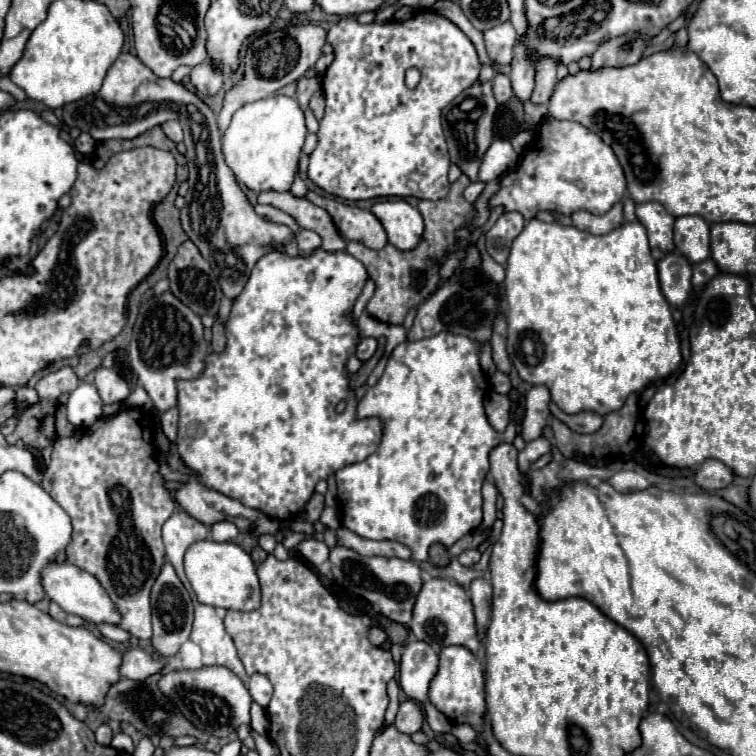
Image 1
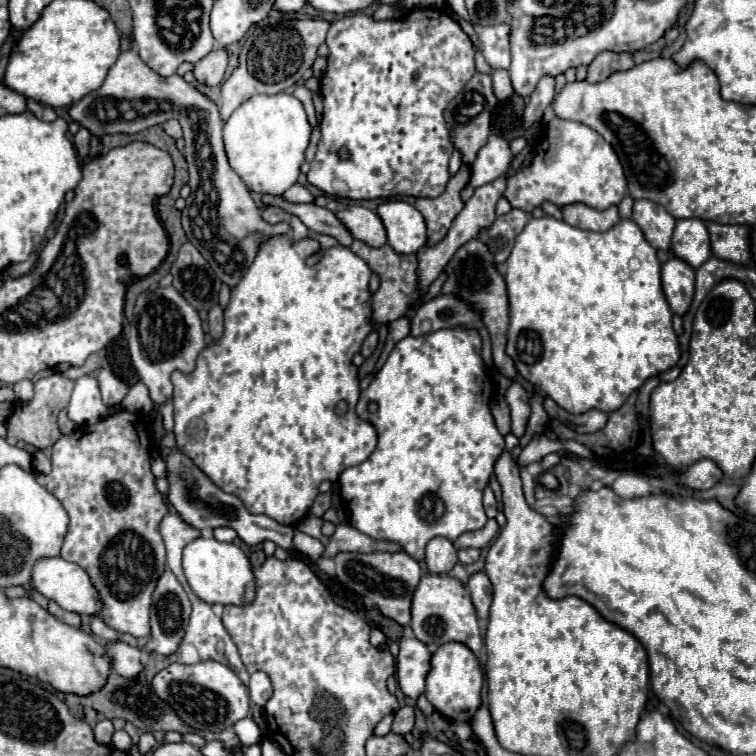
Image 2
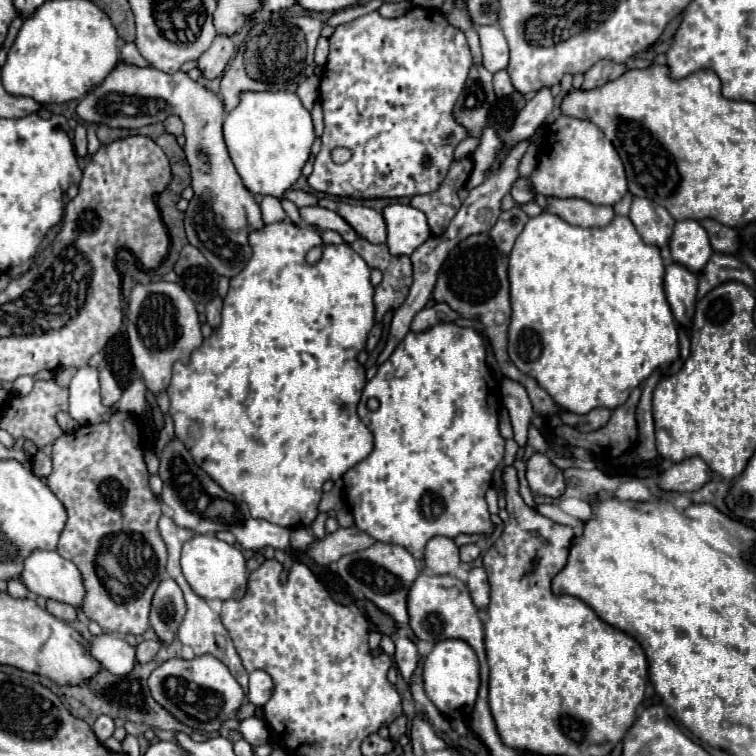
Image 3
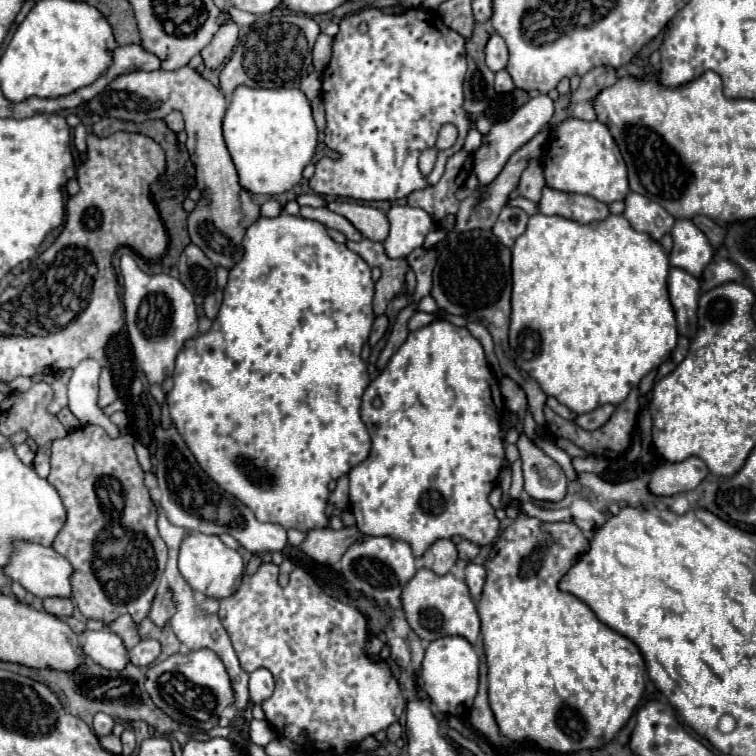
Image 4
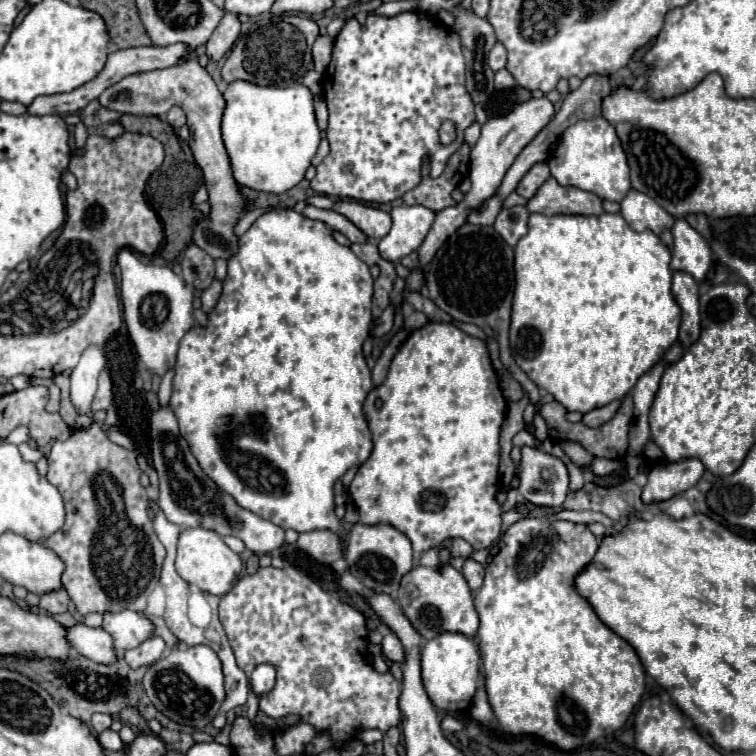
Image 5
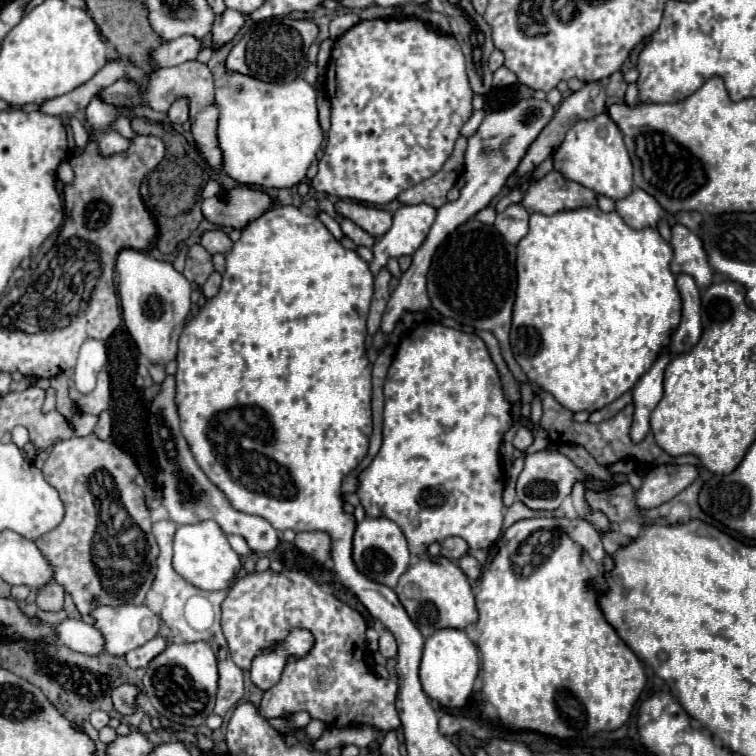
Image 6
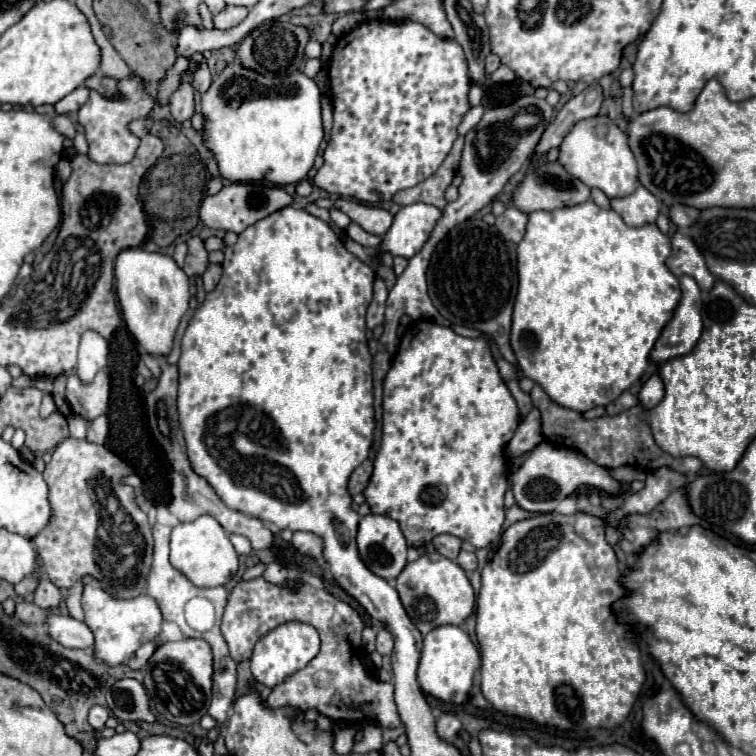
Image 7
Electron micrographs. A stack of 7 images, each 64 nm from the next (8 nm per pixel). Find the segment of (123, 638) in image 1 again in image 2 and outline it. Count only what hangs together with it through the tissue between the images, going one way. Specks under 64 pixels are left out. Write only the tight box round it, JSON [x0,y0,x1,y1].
[90,617,118,641]

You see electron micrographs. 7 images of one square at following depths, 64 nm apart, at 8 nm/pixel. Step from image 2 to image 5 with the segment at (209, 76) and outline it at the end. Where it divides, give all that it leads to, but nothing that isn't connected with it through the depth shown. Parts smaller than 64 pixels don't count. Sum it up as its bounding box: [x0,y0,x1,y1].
[206,12,240,60]

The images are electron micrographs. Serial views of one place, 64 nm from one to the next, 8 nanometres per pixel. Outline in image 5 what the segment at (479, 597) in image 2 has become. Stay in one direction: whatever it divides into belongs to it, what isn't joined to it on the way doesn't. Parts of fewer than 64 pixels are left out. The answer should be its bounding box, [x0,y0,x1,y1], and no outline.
[462,558,484,588]

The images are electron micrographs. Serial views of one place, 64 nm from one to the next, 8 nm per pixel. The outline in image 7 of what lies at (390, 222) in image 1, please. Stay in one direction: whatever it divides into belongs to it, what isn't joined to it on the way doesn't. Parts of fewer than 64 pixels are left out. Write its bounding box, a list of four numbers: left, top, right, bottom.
[380,202,440,258]

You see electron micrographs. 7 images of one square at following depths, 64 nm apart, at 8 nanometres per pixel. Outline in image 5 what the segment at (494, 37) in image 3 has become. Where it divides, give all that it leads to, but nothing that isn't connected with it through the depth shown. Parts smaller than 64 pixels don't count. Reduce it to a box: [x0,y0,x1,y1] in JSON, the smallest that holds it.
[488,42,506,72]

